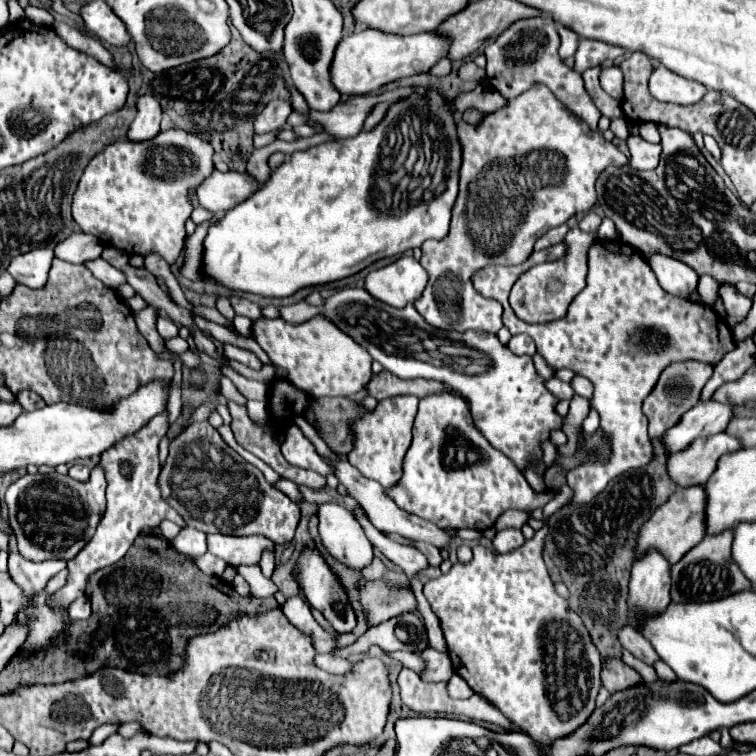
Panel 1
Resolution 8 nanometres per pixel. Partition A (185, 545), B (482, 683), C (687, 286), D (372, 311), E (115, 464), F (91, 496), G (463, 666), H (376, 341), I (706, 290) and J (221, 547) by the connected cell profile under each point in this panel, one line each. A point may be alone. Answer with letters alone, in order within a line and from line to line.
A
B G
C
D H
E
F
I
J

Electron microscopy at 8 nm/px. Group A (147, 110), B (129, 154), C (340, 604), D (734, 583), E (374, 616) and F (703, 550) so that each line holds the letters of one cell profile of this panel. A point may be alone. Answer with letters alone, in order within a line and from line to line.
A
B
C
D F
E

